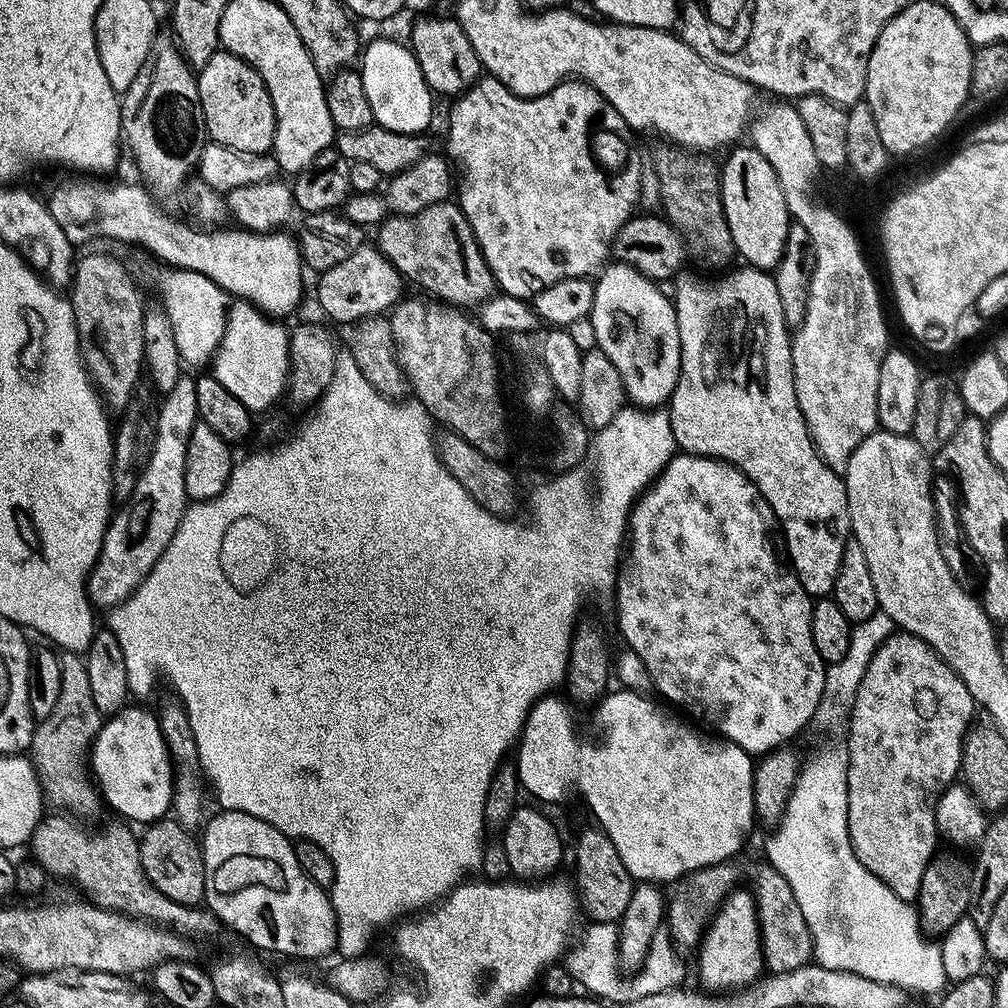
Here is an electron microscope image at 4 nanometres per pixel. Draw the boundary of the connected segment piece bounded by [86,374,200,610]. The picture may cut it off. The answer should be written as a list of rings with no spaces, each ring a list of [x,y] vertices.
[[[188,374],[181,375],[178,386],[174,390],[163,393],[160,413],[156,416],[156,437],[152,440],[152,453],[148,461],[143,461],[142,471],[136,477],[136,485],[132,491],[130,502],[124,502],[115,509],[114,515],[108,521],[108,529],[104,531],[104,549],[96,560],[96,566],[88,575],[88,599],[97,609],[111,610],[124,603],[135,592],[138,585],[152,573],[153,566],[162,558],[166,546],[170,546],[170,538],[178,530],[178,522],[182,522],[184,509],[190,501],[186,494],[186,450],[192,437],[194,426],[198,423],[198,394],[196,381]]]

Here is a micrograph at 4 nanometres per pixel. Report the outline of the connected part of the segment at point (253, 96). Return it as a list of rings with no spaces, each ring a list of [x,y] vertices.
[[[216,51],[196,76],[198,103],[207,139],[249,156],[271,153],[276,115],[262,78],[242,58]]]

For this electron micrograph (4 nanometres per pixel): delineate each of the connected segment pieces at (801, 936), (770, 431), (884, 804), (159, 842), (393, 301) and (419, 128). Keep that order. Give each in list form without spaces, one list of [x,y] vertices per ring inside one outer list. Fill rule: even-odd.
[[[761,862],[752,872],[750,891],[756,897],[756,917],[760,919],[760,951],[764,954],[765,965],[772,972],[790,972],[810,963],[814,956],[810,926],[806,926],[806,918],[802,918],[798,902],[788,895],[790,882],[782,878],[777,868]],[[772,892],[782,892],[784,896],[776,896],[772,900]]]
[[[740,266],[737,272],[729,276],[720,276],[717,280],[703,280],[700,276],[684,270],[675,277],[676,321],[678,322],[678,338],[680,339],[680,377],[672,391],[672,398],[666,405],[670,418],[670,426],[674,430],[677,449],[694,456],[711,456],[713,460],[724,460],[741,468],[758,486],[762,498],[774,510],[776,523],[782,533],[783,543],[786,545],[786,556],[790,561],[796,576],[802,582],[808,595],[813,598],[824,598],[829,595],[834,586],[834,578],[838,578],[838,566],[842,562],[842,550],[850,539],[851,516],[847,506],[847,488],[844,485],[845,477],[835,472],[820,455],[816,453],[814,442],[808,433],[806,418],[802,418],[802,410],[798,406],[798,394],[794,390],[794,366],[792,365],[792,336],[787,322],[782,314],[782,301],[778,298],[778,286],[775,275],[771,271],[751,266]]]
[[[893,631],[878,646],[874,658],[870,658],[870,666],[866,666],[862,686],[858,686],[846,721],[848,829],[858,862],[874,878],[886,882],[898,898],[915,901],[922,886],[922,874],[926,874],[926,866],[937,855],[936,803],[944,789],[957,779],[964,735],[977,708],[956,671],[925,640],[909,632]]]
[[[175,818],[153,820],[151,824],[143,829],[143,832],[139,837],[140,861],[146,878],[150,878],[152,885],[174,903],[199,905],[204,899],[204,853],[201,845],[197,841],[196,844],[192,841],[193,835]]]
[[[366,242],[346,262],[338,262],[330,270],[319,273],[316,284],[316,300],[320,308],[329,316],[329,321],[352,324],[355,320],[367,321],[379,317],[396,307],[405,295],[406,281],[392,261],[380,251],[379,247]]]
[[[388,38],[365,45],[360,58],[363,90],[370,101],[373,121],[396,133],[423,133],[432,120],[434,96],[411,49]]]

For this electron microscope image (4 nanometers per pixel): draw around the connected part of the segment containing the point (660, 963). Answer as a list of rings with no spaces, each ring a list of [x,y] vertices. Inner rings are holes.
[[[589,923],[587,927],[584,937],[580,940],[580,945],[576,949],[573,947],[566,956],[566,967],[569,974],[572,975],[573,981],[579,987],[580,984],[584,987],[581,989],[587,995],[597,1000],[603,1000],[609,1005],[620,1004],[620,1006],[624,1006],[627,1005],[629,1000],[637,1000],[650,994],[672,991],[673,988],[679,987],[684,982],[682,981],[684,978],[684,966],[678,956],[680,955],[679,951],[675,944],[672,943],[669,935],[656,935],[654,942],[648,948],[644,967],[629,978],[622,971],[620,959],[618,958],[619,923]]]

